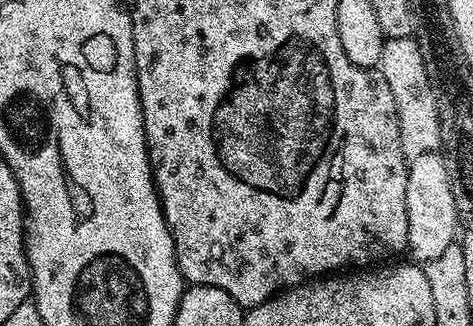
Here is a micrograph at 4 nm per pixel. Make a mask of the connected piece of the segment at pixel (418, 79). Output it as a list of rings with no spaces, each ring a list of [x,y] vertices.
[[[412,36],[406,38],[387,38],[382,46],[382,58],[378,71],[390,85],[394,94],[394,106],[398,106],[398,122],[402,134],[402,150],[409,161],[418,159],[422,154],[437,151],[440,143],[440,114],[442,105],[436,101],[432,80],[428,77],[429,61]]]

